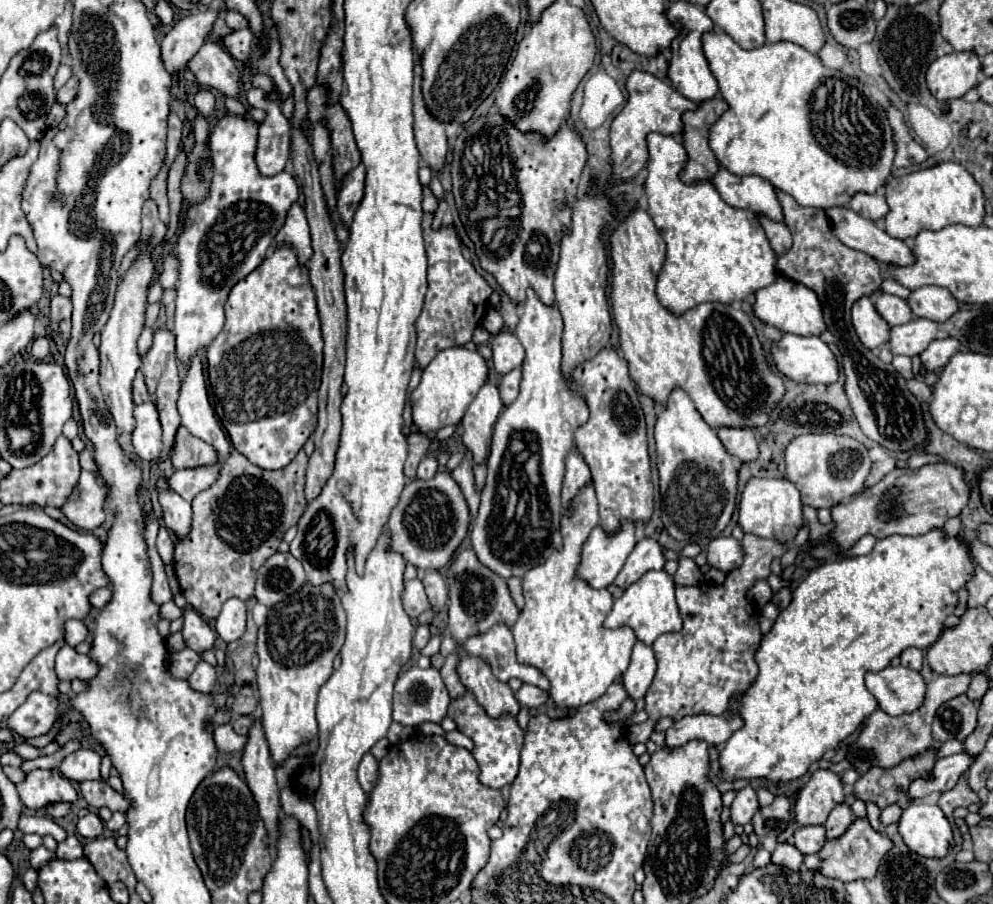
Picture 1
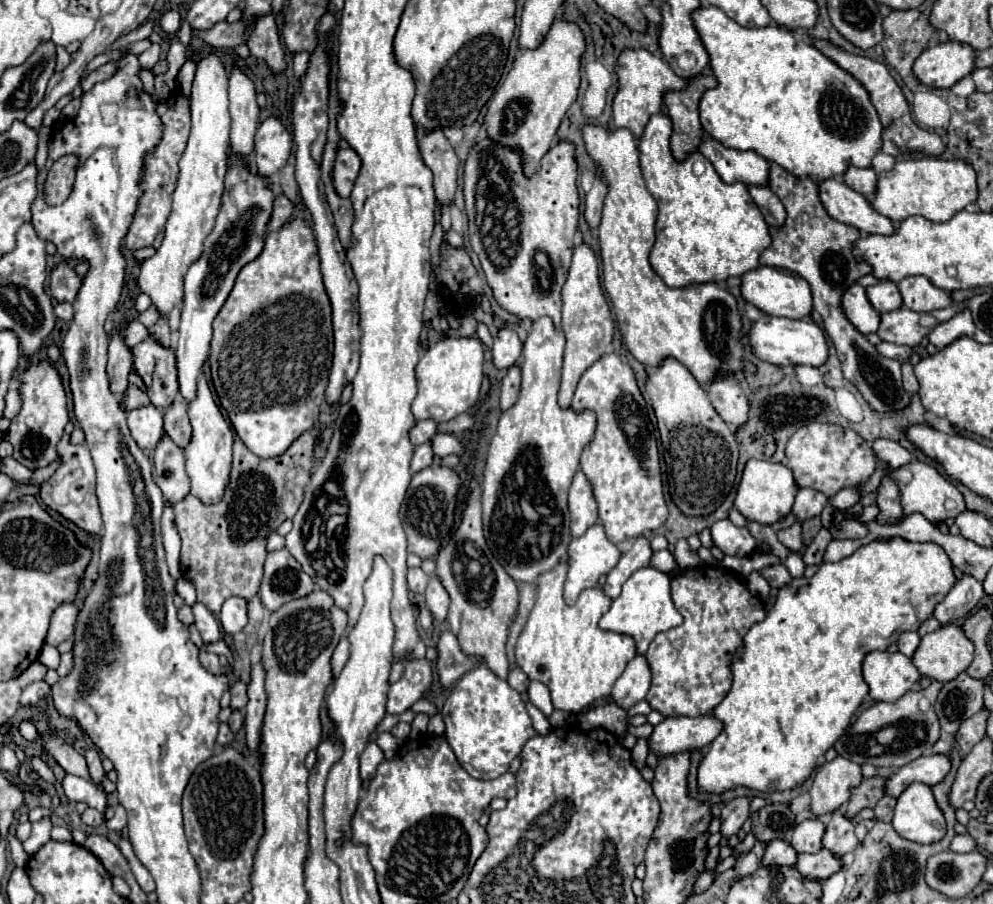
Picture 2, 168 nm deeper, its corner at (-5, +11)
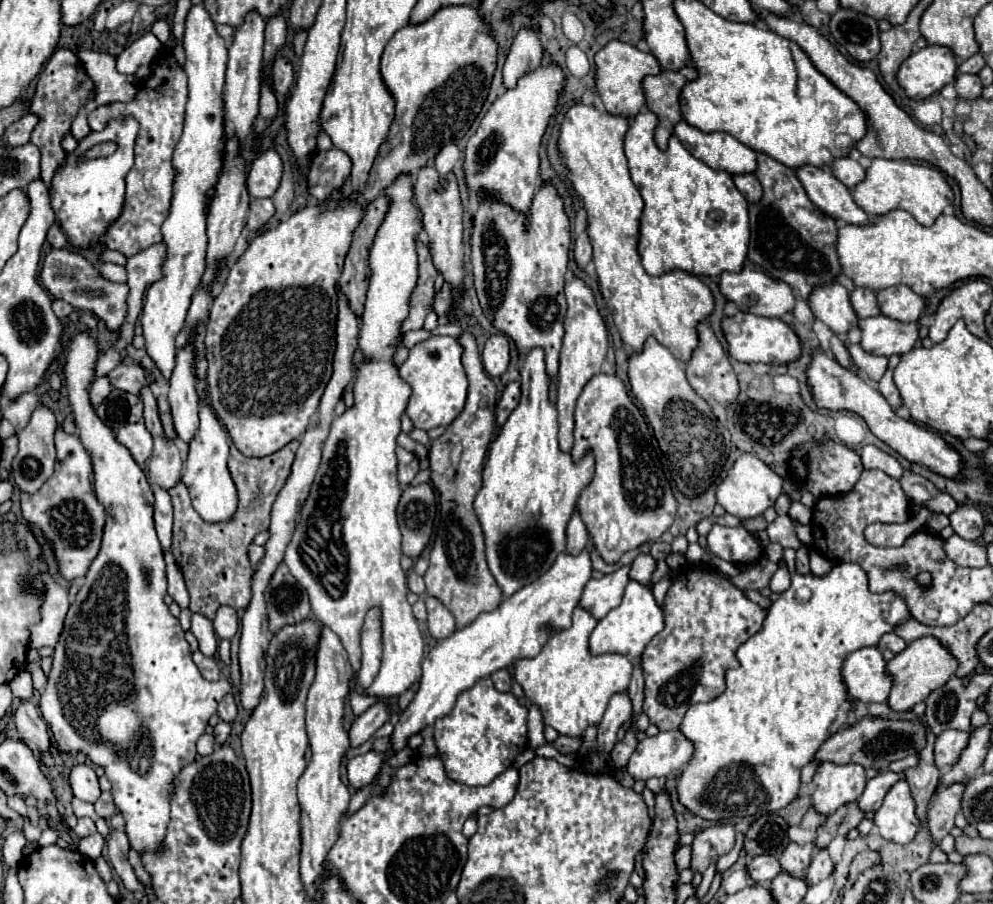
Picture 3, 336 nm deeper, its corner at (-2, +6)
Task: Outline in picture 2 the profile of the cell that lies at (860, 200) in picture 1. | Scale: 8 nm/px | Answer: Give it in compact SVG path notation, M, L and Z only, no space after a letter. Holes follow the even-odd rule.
M849 166L847 172L843 174L843 182L849 188L853 188L855 192L871 198L875 188L877 188L877 172L873 168L855 168L855 166Z

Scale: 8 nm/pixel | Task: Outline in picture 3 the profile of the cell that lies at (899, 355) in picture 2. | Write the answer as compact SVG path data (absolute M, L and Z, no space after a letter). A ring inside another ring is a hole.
M846 343L848 345L848 351L854 359L854 363L858 365L858 369L862 371L862 375L870 381L878 381L886 367L888 367L888 359L882 357L882 355L866 355L866 351L862 351L860 345L852 345L852 343Z

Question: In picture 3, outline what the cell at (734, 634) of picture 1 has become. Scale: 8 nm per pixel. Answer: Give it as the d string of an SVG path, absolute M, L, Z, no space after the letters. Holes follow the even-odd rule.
M688 569L676 575L676 581L666 593L664 609L666 609L666 627L646 645L642 655L642 669L644 669L644 705L642 711L650 717L660 731L672 731L682 725L684 713L694 703L708 703L716 699L726 689L726 671L730 667L738 667L734 657L736 649L752 637L766 617L766 609L752 603L738 587L730 581L722 581L722 577L702 571L702 569Z

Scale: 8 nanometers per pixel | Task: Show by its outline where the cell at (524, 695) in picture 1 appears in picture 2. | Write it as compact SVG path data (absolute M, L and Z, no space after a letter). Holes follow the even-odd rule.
M511 668L509 670L509 676L507 676L507 682L511 688L515 688L517 692L525 692L527 686L529 686L529 678L523 674L521 668Z

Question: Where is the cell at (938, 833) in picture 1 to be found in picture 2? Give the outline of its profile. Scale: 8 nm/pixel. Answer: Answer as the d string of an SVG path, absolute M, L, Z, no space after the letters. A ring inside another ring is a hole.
M913 782L901 792L891 826L901 838L919 844L937 842L945 834L945 818L937 810L937 802L933 802L927 784Z

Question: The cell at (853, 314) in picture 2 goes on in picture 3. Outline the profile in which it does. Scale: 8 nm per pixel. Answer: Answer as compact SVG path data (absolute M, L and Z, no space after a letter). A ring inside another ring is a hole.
M840 283L816 287L808 299L808 305L814 317L824 321L840 337L860 323L858 315L854 315L854 309L850 307L850 293Z

